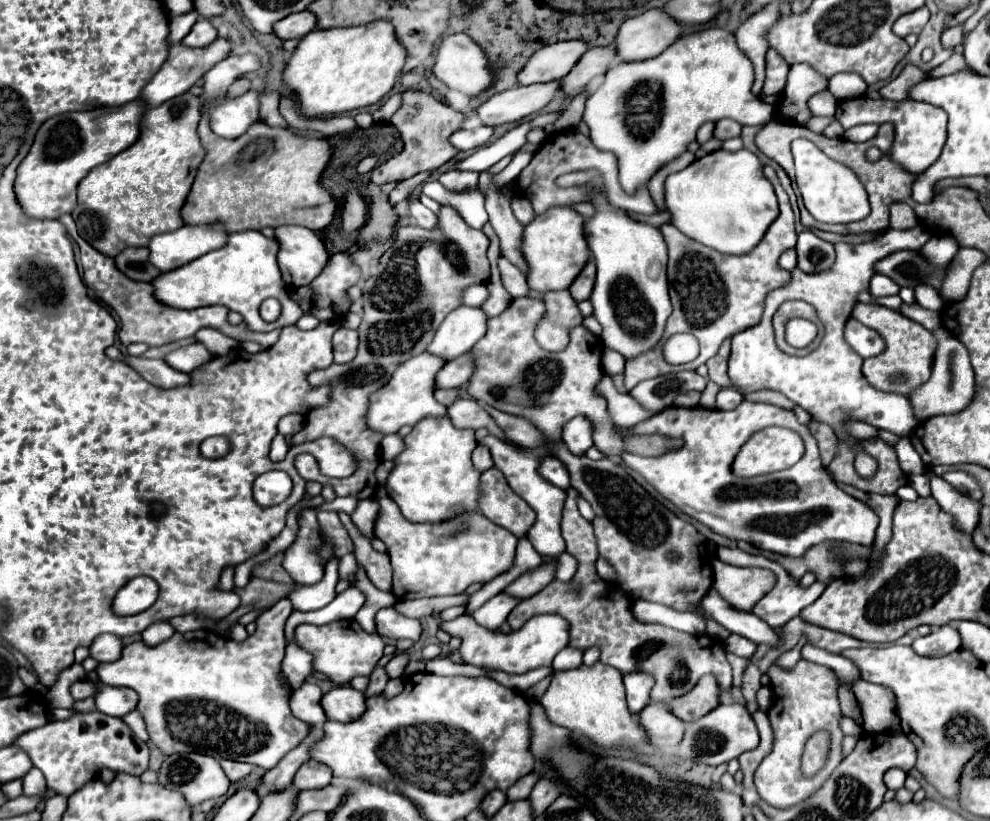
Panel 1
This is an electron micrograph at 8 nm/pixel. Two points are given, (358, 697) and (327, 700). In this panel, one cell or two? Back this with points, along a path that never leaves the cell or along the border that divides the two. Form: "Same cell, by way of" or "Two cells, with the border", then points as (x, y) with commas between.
Same cell, by way of (343, 695)

